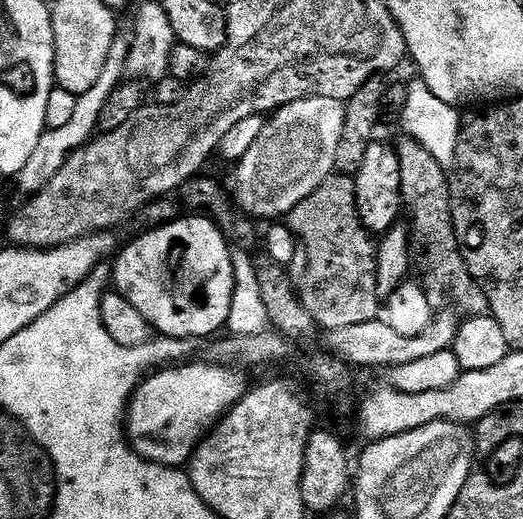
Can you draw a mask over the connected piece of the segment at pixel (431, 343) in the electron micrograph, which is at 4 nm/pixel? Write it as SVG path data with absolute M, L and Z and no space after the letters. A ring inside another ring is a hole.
M452 307L443 310L438 309L431 323L419 333L419 335L403 336L399 334L386 319L361 320L359 323L347 323L332 327L329 333L330 348L341 359L350 365L356 366L389 366L401 367L418 361L419 358L430 357L452 349L454 341L457 340L460 321L458 311Z

